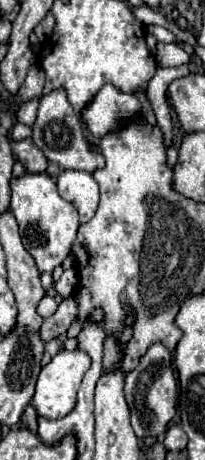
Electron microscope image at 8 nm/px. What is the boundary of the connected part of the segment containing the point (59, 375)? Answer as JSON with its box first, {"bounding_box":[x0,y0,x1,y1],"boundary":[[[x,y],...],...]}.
{"bounding_box":[33,350,91,420],"boundary":[[[59,350],[53,356],[53,360],[45,368],[41,368],[41,372],[39,372],[35,394],[33,394],[33,406],[37,408],[37,414],[41,418],[49,418],[49,420],[57,420],[57,418],[67,416],[75,408],[77,390],[79,390],[83,374],[89,370],[89,366],[91,366],[91,358],[87,352]]]}

